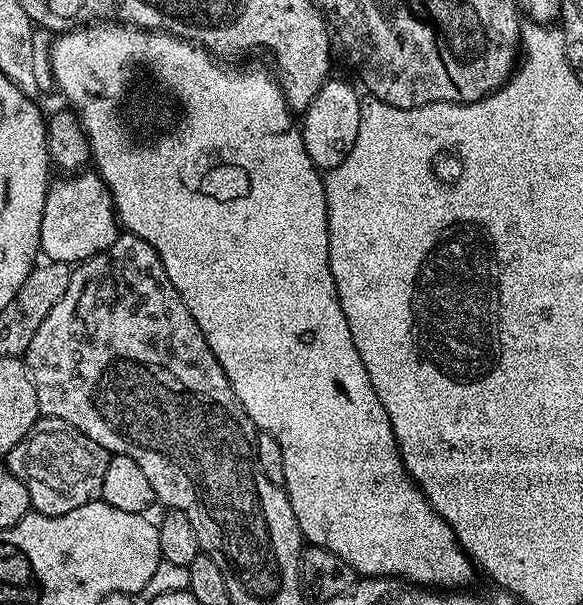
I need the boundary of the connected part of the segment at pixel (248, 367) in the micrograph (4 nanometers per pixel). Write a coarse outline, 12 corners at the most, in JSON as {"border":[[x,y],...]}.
{"border":[[112,20],[73,99],[302,539],[468,587],[278,79]]}

